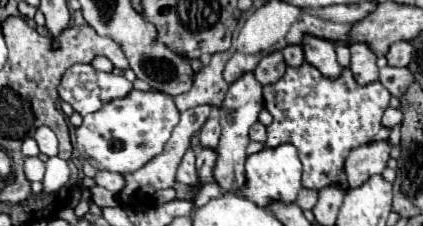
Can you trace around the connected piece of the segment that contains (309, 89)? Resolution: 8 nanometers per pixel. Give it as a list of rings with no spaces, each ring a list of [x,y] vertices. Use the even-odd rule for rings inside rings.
[[[304,62],[300,68],[286,68],[286,74],[276,82],[264,88],[264,102],[268,112],[274,116],[274,122],[268,126],[268,148],[276,148],[280,144],[292,144],[298,150],[298,158],[302,162],[302,186],[310,190],[320,190],[328,184],[338,182],[342,188],[348,188],[344,176],[344,160],[352,148],[366,144],[380,130],[380,120],[390,102],[390,92],[380,84],[368,84],[368,88],[360,88],[356,80],[352,80],[352,72],[346,68],[338,80],[328,80],[320,76],[320,72]]]

